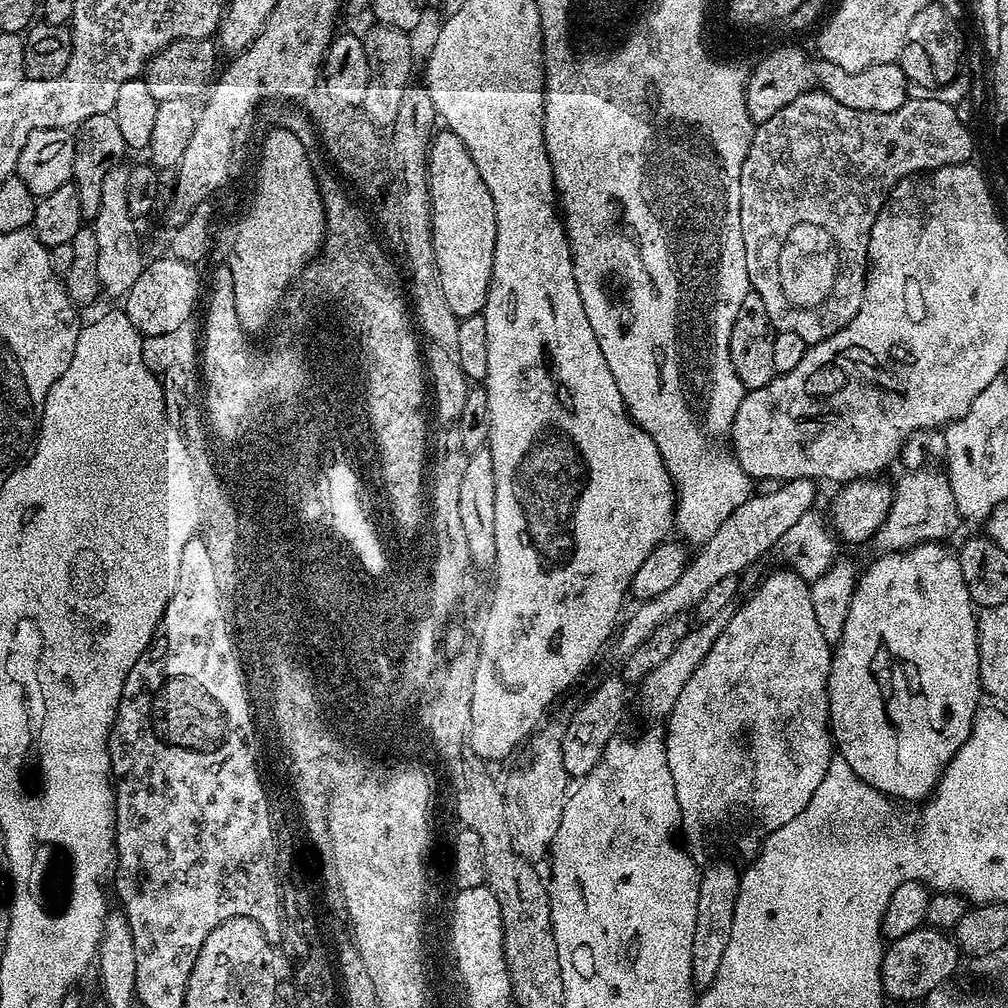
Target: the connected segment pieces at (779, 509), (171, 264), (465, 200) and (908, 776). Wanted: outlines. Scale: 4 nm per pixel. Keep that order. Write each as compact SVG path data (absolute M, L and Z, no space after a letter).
M786 480L778 490L749 496L746 502L742 502L742 506L738 506L738 510L734 510L734 514L730 514L730 518L726 518L726 522L722 522L722 526L718 526L718 530L714 530L711 538L704 541L697 551L701 552L691 557L678 582L674 582L670 590L662 590L662 594L635 605L632 617L619 625L611 641L613 654L617 658L629 656L638 650L638 646L642 646L642 642L646 642L646 638L650 638L650 634L654 634L654 630L658 630L658 626L683 617L688 614L684 612L691 608L693 611L710 586L718 586L718 582L727 576L739 577L743 568L750 567L759 556L771 553L778 538L782 538L782 534L786 534L786 530L790 530L790 526L794 526L794 522L798 522L798 518L802 518L802 514L806 514L815 505L812 503L816 500L816 488L818 484L815 480Z
M165 254L161 260L149 259L144 265L138 282L130 287L122 300L122 310L134 322L136 329L144 336L167 334L187 320L193 319L196 299L200 296L200 276L197 269Z
M440 130L433 135L432 146L428 149L428 192L432 196L432 241L434 258L438 262L438 274L446 303L460 320L481 315L486 306L488 287L492 281L492 263L494 262L494 242L496 241L496 211L494 198L470 158L470 150L458 138L458 134Z
M944 542L915 544L912 548L880 554L864 573L861 571L853 590L853 601L850 602L845 629L842 630L841 640L834 645L832 653L832 669L828 675L828 722L835 751L850 766L850 770L854 770L859 780L900 802L920 802L931 797L944 767L968 737L972 729L972 719L982 704L980 655L976 637L978 612L962 578L960 557L953 549L951 552L948 546Z

